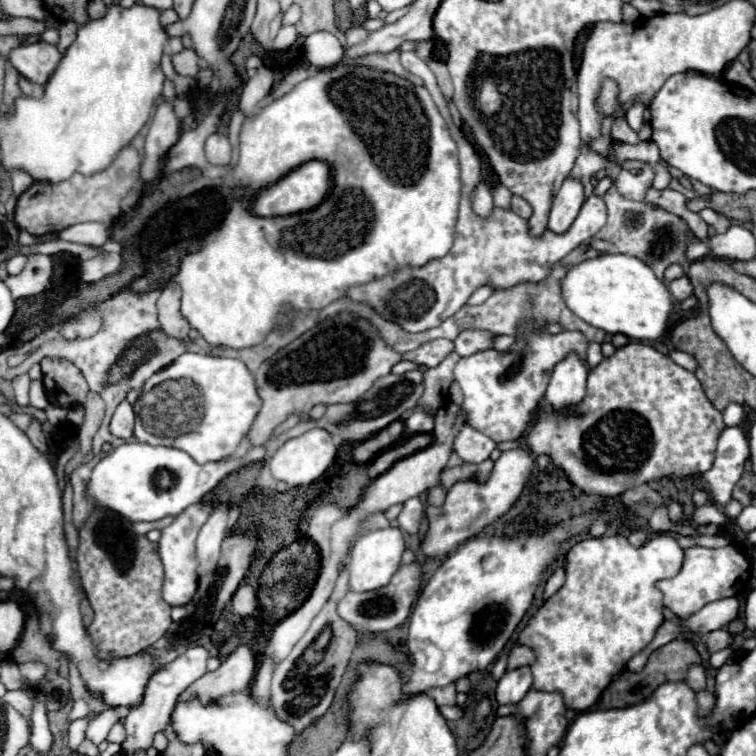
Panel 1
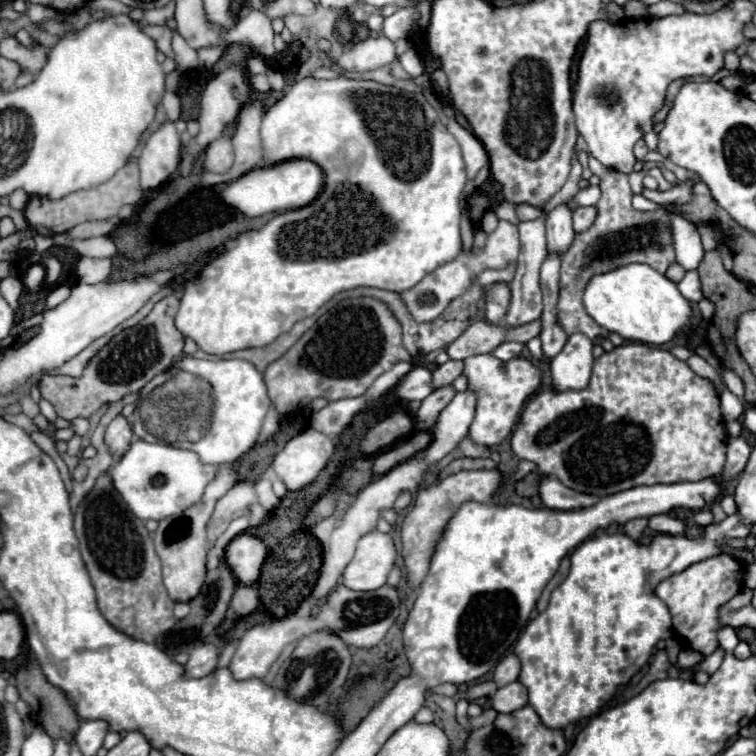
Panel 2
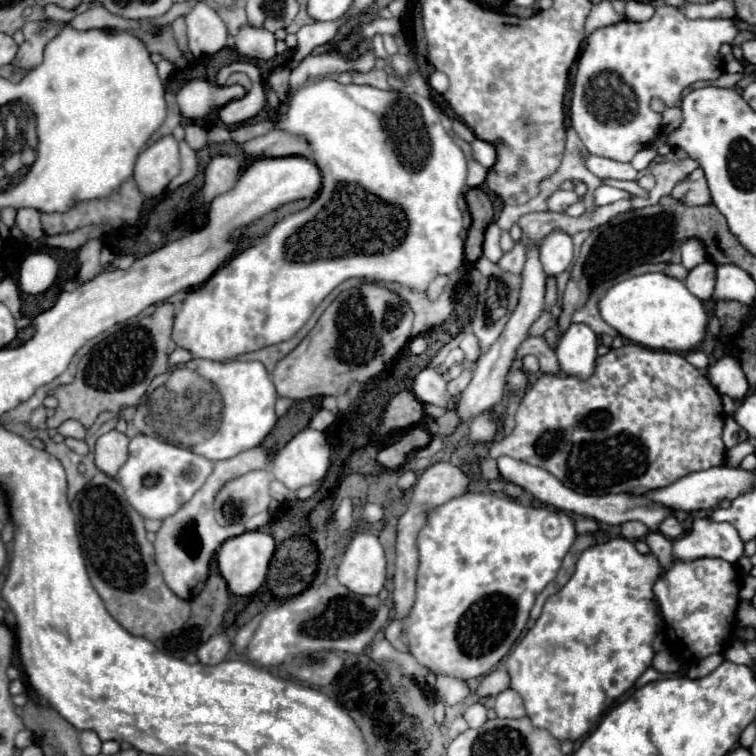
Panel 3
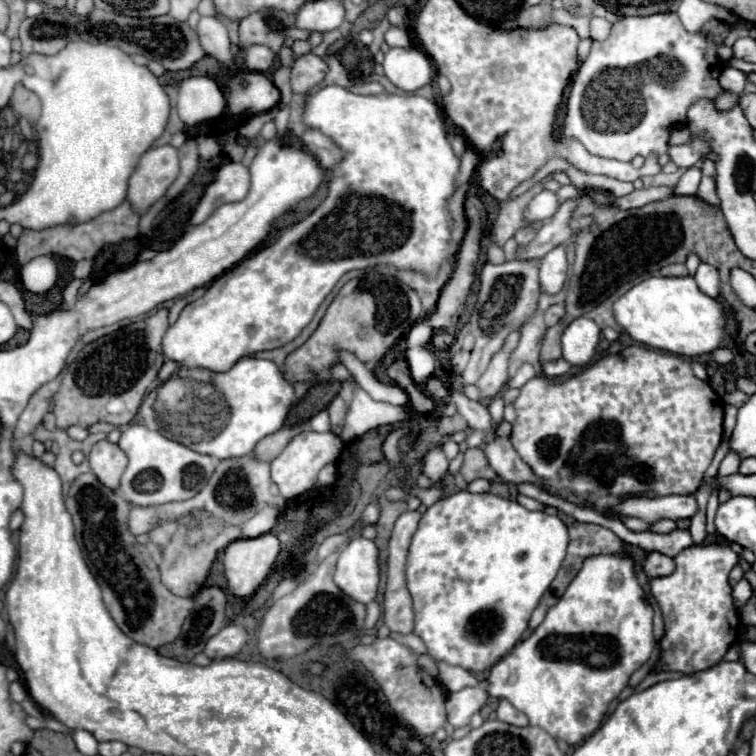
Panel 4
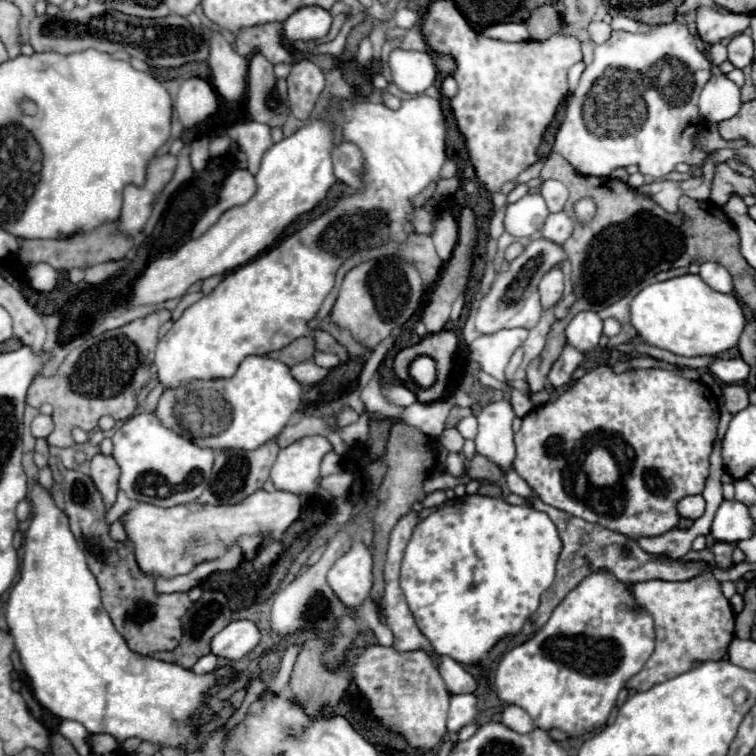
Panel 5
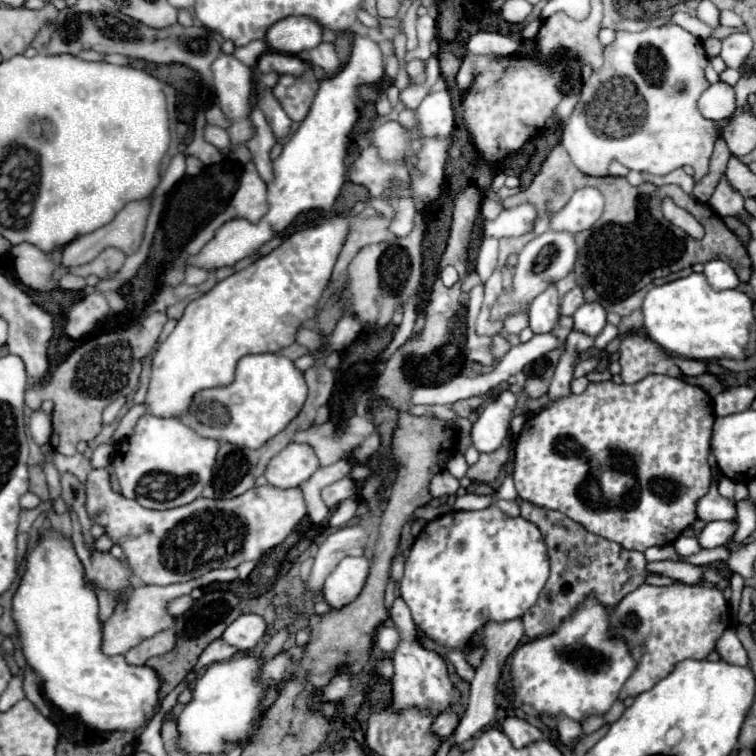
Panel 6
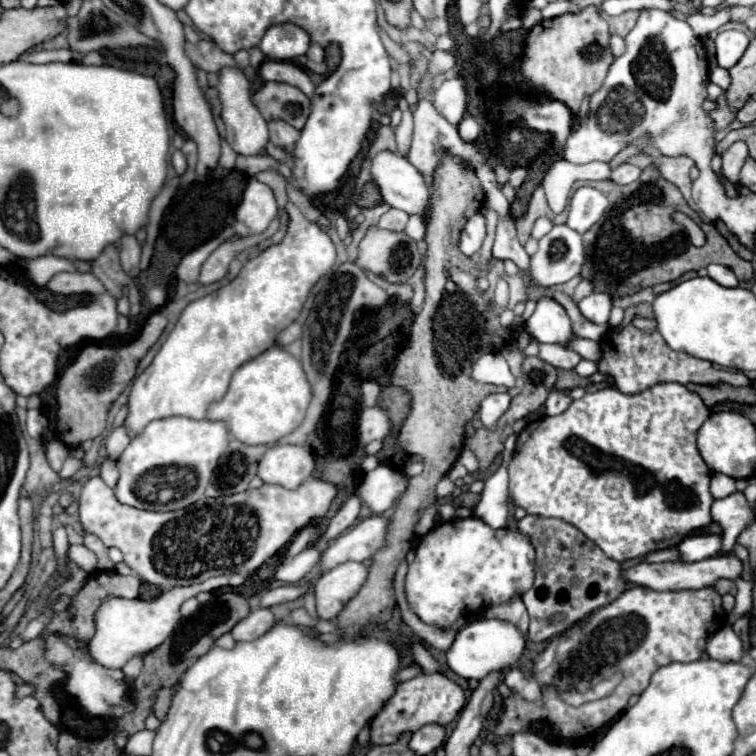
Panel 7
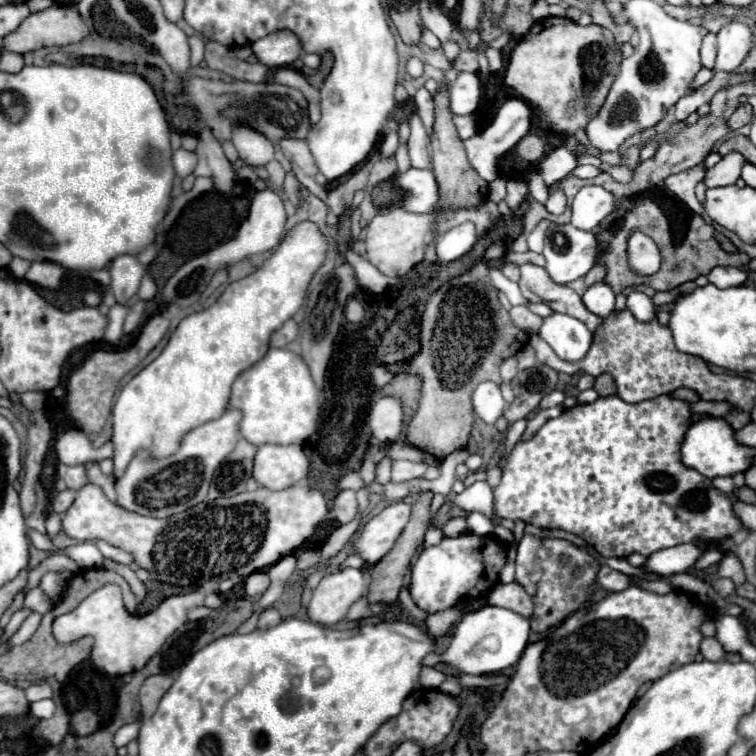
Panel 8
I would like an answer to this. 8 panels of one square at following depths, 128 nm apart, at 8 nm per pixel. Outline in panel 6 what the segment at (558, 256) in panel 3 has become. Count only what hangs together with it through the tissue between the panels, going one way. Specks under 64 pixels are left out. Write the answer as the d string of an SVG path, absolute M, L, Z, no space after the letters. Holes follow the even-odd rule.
M550 284L530 308L530 328L534 334L550 332L560 318L560 298L556 284Z

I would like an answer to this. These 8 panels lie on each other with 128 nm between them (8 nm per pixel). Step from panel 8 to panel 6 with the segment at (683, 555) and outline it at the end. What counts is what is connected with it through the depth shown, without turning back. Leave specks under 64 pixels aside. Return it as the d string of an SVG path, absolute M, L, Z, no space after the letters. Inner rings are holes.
M716 520L716 522L708 522L706 528L700 532L700 546L702 548L716 548L716 546L724 546L736 532L738 522L734 520Z

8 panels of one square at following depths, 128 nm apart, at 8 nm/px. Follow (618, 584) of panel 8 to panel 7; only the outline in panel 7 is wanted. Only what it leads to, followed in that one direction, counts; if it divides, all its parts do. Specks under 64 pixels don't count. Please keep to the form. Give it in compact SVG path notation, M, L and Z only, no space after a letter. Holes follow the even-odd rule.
M718 554L718 556L698 560L698 562L690 562L690 564L682 564L682 562L664 562L664 564L640 562L640 564L634 564L634 566L624 570L624 578L630 584L646 586L646 588L652 588L652 590L686 590L686 588L698 590L698 588L714 586L716 580L720 580L720 578L736 580L740 576L742 576L742 562L734 554Z

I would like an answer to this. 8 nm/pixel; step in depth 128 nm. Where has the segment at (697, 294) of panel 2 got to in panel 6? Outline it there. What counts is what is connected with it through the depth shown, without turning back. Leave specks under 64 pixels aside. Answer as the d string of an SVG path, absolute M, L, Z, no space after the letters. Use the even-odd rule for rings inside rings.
M710 260L704 264L704 276L714 290L732 290L740 284L732 266L724 260Z

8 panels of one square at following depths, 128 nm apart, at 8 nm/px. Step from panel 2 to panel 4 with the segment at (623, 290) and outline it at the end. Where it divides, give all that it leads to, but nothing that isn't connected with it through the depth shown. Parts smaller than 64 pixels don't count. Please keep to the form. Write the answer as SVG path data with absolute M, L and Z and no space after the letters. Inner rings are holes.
M692 276L642 280L614 302L614 318L632 340L678 356L700 356L714 352L726 336L726 316L722 306L700 292Z

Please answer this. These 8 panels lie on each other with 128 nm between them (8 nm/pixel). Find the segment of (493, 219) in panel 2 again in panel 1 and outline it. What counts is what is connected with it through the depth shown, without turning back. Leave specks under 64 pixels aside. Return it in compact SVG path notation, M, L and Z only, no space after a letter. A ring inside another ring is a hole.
M480 182L474 190L474 198L472 198L472 208L478 216L490 216L494 204L492 204L492 194L490 194L490 188Z

